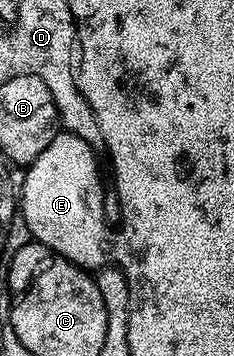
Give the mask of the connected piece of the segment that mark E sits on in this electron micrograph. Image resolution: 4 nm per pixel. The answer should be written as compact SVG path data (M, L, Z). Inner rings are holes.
M59 130L51 143L24 171L25 178L19 188L19 216L23 218L30 236L36 243L43 244L67 258L77 267L94 270L107 260L107 222L105 220L105 198L99 176L94 145L78 135Z

